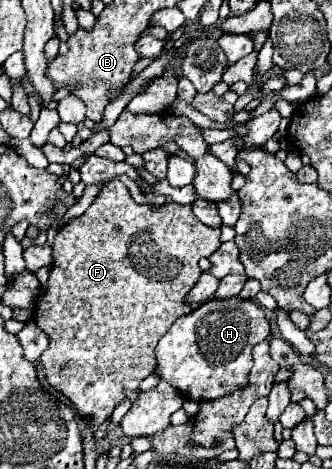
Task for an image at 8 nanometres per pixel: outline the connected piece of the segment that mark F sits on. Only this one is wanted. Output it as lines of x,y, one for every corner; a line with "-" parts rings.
111,181
107,185
103,185
103,191
99,193
99,197
95,199
95,203
77,219
71,219
67,227
63,227
55,241
53,241
53,265
51,265
51,275
45,287
45,293
39,293
39,299
33,307
33,321
37,323
37,327
49,337
49,347
47,351
39,357
39,367
43,369
43,375
47,379
47,383
51,387
55,387
59,393
63,393
73,407
77,409
79,417
89,419
93,427
105,423
113,409
125,399
123,389
139,389
139,383
151,375
155,371
155,345
157,341
167,333
167,329
175,323
175,319
179,319
181,315
187,315
191,311
191,305
187,303
187,295
189,291
195,287
195,283
199,281
201,269
197,267
197,261
201,257
211,257
215,249
219,249
221,245
221,231
219,229
211,229
207,225
203,225
191,211
191,205
179,205
179,203
165,203
159,209
151,209
151,207
143,207
139,203
133,201
133,197
129,195
127,187
121,181

